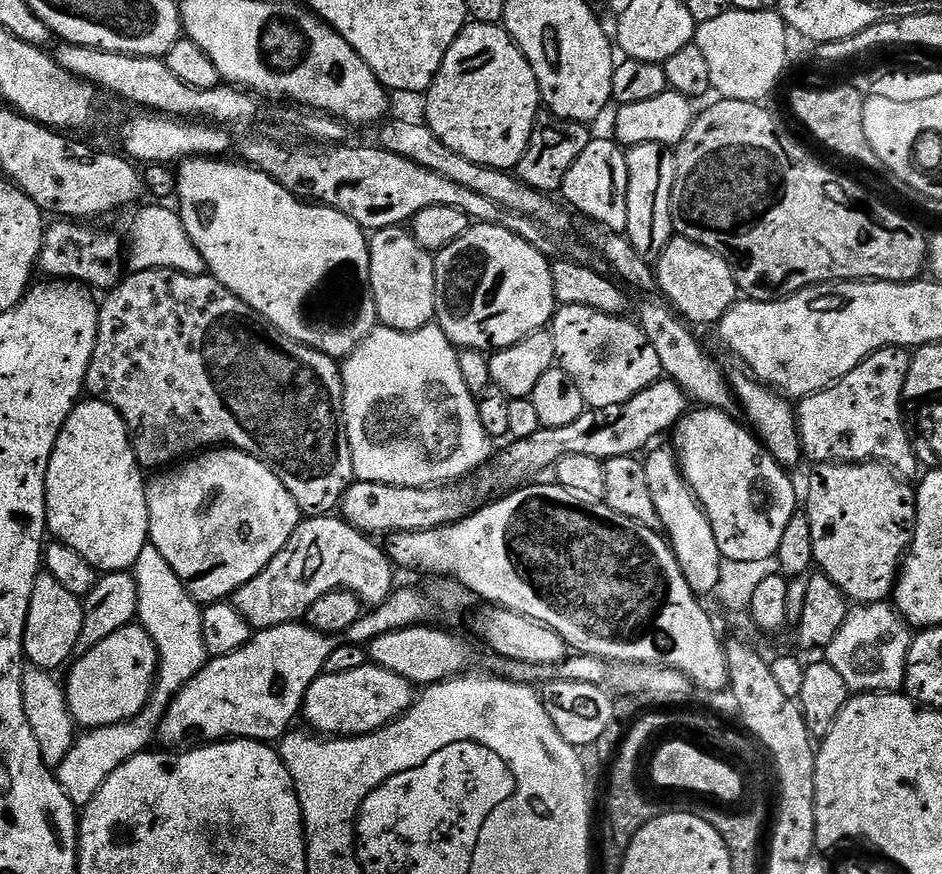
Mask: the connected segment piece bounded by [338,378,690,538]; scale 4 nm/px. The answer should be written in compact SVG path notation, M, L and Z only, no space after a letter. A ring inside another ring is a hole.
M661 378L646 386L642 394L634 394L630 402L586 410L576 421L570 422L570 426L541 427L538 434L530 434L530 438L512 440L505 452L497 451L487 464L476 469L471 476L451 484L407 488L356 480L340 499L338 512L350 526L373 538L387 538L393 532L425 532L445 528L447 524L456 524L484 505L501 500L508 493L527 485L533 478L539 477L536 476L539 472L547 468L548 471L555 469L558 461L566 458L566 454L590 454L590 458L606 461L610 458L636 456L640 451L643 453L653 443L651 440L655 436L663 432L671 433L689 408L690 401L682 386Z

